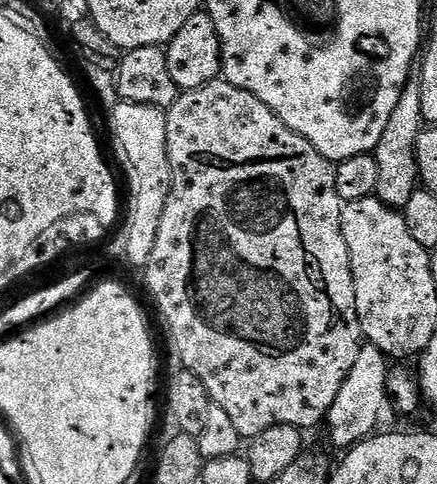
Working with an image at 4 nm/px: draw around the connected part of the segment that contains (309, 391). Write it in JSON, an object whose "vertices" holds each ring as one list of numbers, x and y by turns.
{"vertices":[[219,79,204,87,179,92,176,103,165,110,168,127,168,163,170,164,170,194,164,203,164,215,160,219,160,231,156,231,156,247,144,267,146,289,158,304,158,313,170,328,170,341,178,356,178,365,192,371,208,391,211,402,219,405,232,418,236,431,244,439,253,439,268,427,287,425,309,431,313,425,325,422,336,394,344,387,344,379,356,364,364,338,356,311,356,291,352,279,352,267,348,255,348,243,344,243,342,207,344,202,336,191,335,166,308,139,292,131,256,95]]}

